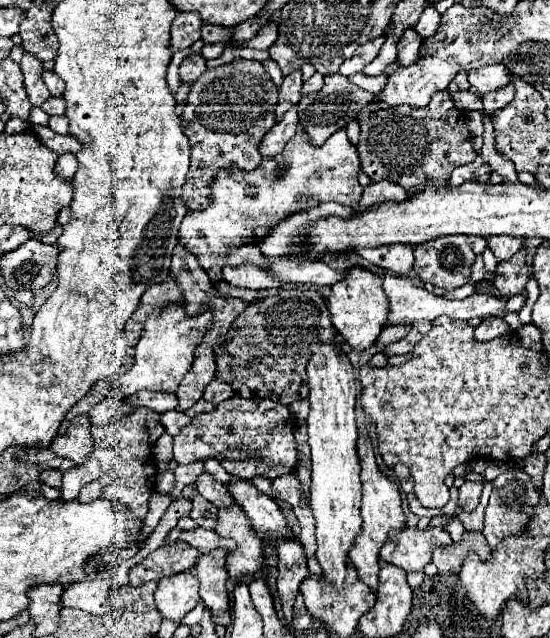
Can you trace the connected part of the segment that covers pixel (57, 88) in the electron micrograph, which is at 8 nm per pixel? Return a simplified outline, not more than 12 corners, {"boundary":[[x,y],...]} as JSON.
{"boundary":[[44,71],[44,83],[54,97],[62,97],[64,81],[54,71]]}

